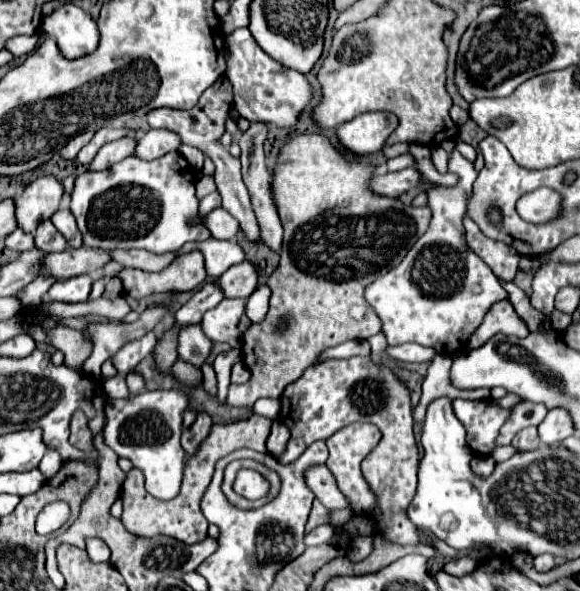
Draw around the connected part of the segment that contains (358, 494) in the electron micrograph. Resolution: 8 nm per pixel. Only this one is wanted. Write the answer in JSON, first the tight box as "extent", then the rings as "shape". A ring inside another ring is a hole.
{"extent":[327,422,379,514],"shape":[[[355,422],[355,424],[349,424],[345,428],[341,428],[339,432],[335,432],[331,438],[327,438],[327,448],[329,448],[329,458],[327,458],[327,468],[331,470],[339,490],[347,496],[347,500],[351,502],[353,510],[359,514],[359,512],[367,512],[371,510],[371,504],[375,506],[375,494],[371,492],[371,488],[367,486],[367,482],[363,480],[361,476],[361,460],[377,446],[379,442],[379,428],[375,424],[367,424],[367,422]]]}

